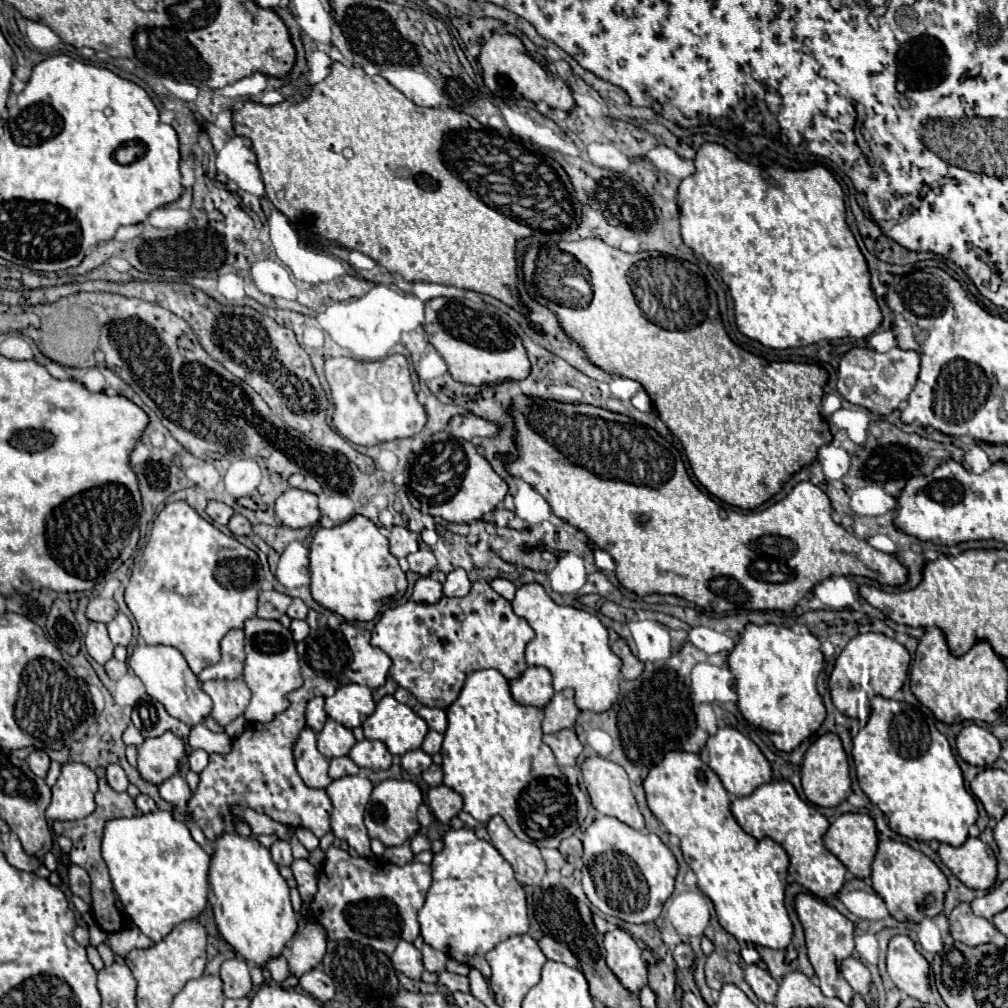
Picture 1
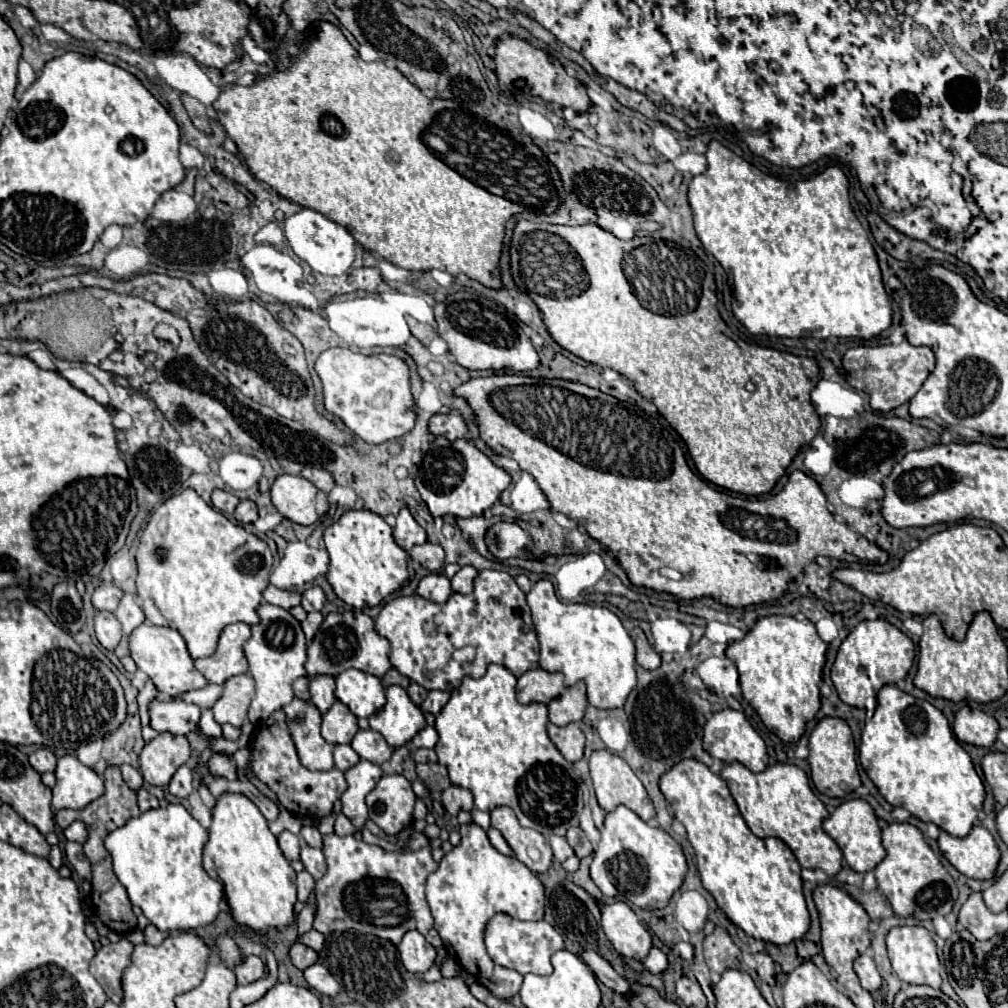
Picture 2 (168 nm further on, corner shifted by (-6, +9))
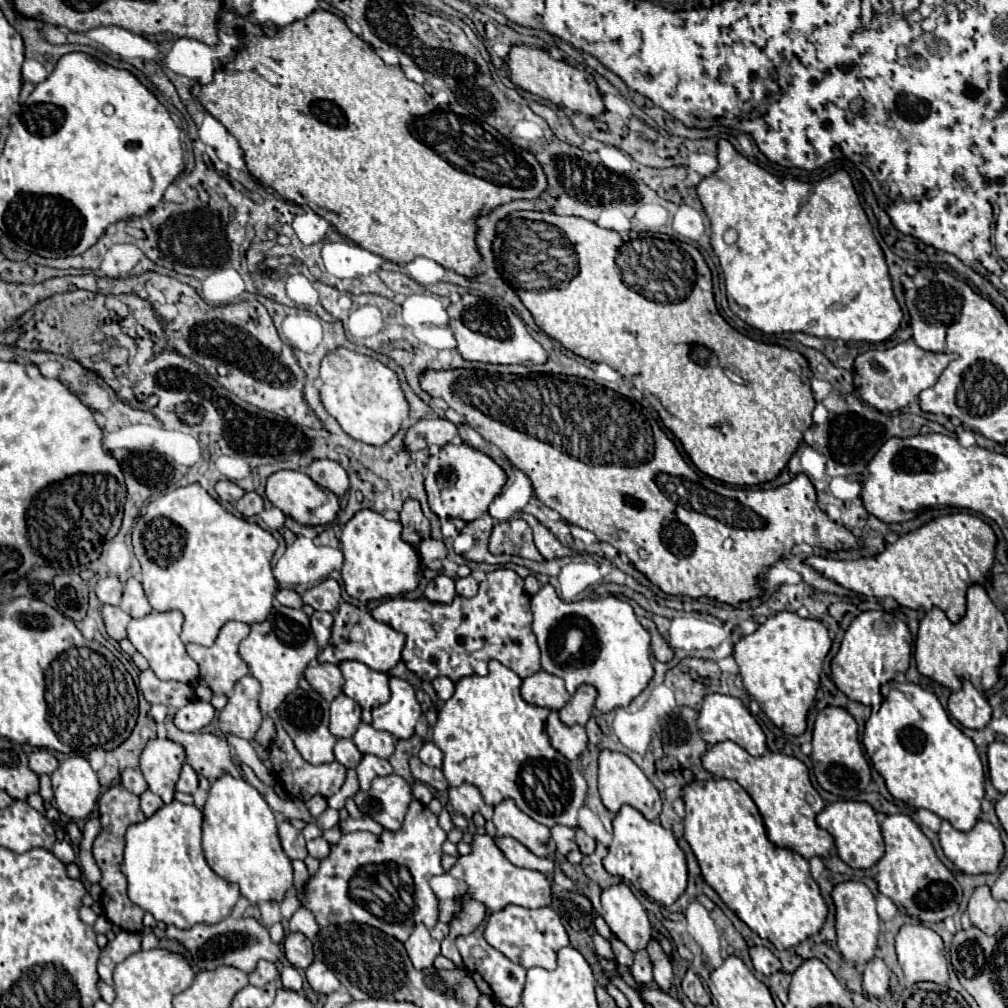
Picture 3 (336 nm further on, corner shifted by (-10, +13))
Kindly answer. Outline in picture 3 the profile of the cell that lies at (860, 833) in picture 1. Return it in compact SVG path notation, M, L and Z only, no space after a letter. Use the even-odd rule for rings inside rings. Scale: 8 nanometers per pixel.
M836 801L824 807L816 823L834 837L838 857L852 869L870 869L884 855L884 841L874 809L864 801Z

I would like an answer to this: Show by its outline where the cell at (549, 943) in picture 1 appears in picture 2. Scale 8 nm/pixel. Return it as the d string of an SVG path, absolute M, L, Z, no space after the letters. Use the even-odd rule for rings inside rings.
M584 949L584 951L580 953L580 959L594 971L594 975L598 977L598 981L602 981L606 987L618 991L620 995L626 995L626 993L630 991L628 981L626 981L622 975L618 975L618 973L612 969L612 965L610 965L604 957L600 957L596 951Z

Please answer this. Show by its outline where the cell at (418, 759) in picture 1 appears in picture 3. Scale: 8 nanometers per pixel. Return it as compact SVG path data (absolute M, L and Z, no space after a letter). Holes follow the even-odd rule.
M424 743L424 747L420 749L420 753L418 753L418 757L426 763L426 765L430 765L430 767L442 767L442 751L434 745L434 743Z

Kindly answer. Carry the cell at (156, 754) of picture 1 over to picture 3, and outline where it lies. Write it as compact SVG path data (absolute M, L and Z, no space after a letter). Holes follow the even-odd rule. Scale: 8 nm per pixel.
M154 739L140 757L140 771L152 793L164 803L174 801L174 785L184 763L184 749L170 739Z

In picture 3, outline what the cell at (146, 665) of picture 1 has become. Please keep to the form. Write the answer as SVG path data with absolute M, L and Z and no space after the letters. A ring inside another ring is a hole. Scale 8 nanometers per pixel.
M170 609L166 613L152 611L146 617L132 619L128 623L128 639L132 641L136 651L148 659L150 669L156 673L156 677L160 677L164 681L172 679L172 681L180 681L180 683L194 683L198 677L198 663L186 653L184 643L180 639L182 621L184 621L184 617L178 609Z

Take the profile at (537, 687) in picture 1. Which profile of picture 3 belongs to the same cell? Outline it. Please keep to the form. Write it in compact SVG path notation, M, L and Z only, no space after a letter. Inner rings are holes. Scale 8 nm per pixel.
M538 671L522 681L522 699L530 705L546 707L546 709L562 709L570 701L570 693L566 693L564 681L546 671Z

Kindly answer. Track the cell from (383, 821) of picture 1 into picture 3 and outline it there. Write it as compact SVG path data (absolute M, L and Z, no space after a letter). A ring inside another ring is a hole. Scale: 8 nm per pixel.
M376 777L368 791L358 791L354 795L358 809L378 821L384 829L396 831L402 827L408 803L412 801L410 785L398 777Z

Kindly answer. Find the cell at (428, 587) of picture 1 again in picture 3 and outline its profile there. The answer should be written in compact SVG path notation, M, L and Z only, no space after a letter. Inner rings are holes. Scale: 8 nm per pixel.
M446 575L434 577L424 589L424 597L432 603L450 603L454 599L454 595L456 595L454 579L450 579Z

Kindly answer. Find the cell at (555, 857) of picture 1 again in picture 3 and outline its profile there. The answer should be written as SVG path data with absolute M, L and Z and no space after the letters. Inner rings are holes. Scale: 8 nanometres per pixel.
M554 825L552 827L552 837L558 845L558 853L566 855L572 849L576 849L576 839L574 839L574 829L566 827L566 825Z

